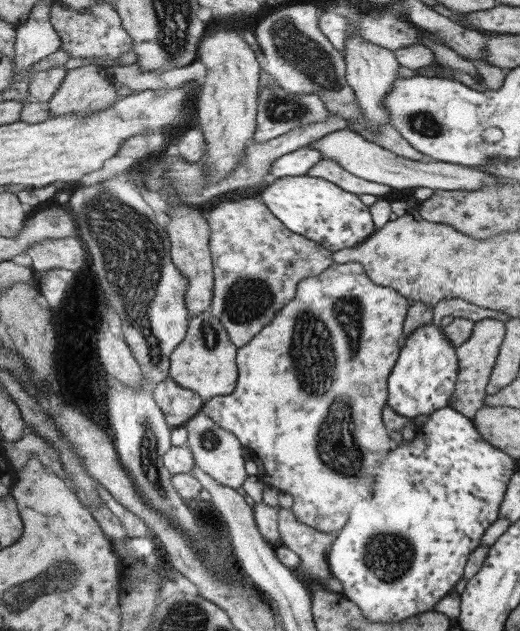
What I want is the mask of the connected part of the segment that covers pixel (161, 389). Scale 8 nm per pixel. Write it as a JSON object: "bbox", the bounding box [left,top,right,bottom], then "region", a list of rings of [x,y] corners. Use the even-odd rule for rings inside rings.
{"bbox":[152,376,203,428],"region":[[[169,376],[154,384],[152,398],[163,412],[164,420],[170,428],[185,423],[200,411],[203,404],[195,392],[177,385]]]}

